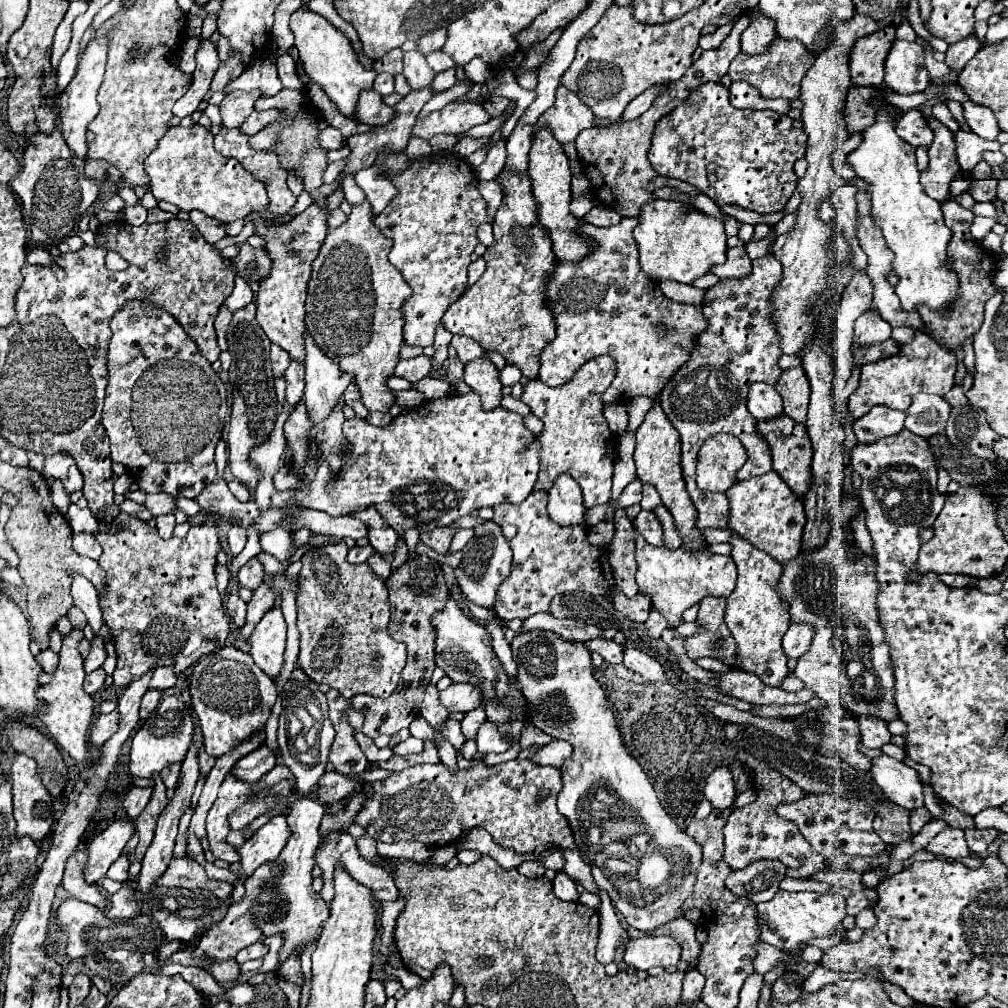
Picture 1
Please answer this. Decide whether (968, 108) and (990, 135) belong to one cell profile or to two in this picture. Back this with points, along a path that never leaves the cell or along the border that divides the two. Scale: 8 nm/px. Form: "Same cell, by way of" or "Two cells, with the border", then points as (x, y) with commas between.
Same cell, by way of (987, 125)

